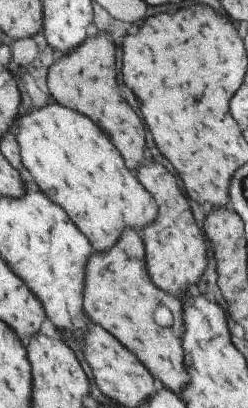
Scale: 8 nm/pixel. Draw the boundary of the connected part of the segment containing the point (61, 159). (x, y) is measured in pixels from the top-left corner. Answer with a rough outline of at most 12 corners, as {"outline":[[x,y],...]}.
{"outline":[[51,100],[18,120],[23,166],[108,251],[157,201],[99,125]]}

